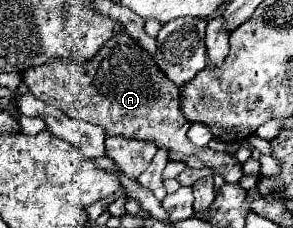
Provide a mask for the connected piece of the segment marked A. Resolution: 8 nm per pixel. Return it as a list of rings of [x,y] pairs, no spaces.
[[[125,30],[111,38],[91,60],[55,60],[27,70],[23,82],[35,98],[63,110],[71,118],[101,126],[107,136],[153,142],[157,148],[169,150],[171,160],[185,162],[189,168],[211,168],[229,184],[237,184],[243,176],[241,164],[235,156],[213,152],[211,148],[199,148],[189,142],[189,122],[179,110],[177,88],[165,78],[165,74],[161,74],[155,60],[145,54]]]

